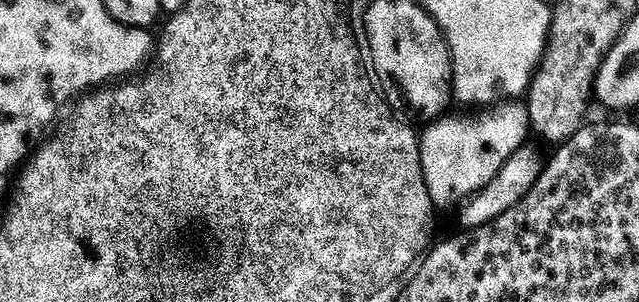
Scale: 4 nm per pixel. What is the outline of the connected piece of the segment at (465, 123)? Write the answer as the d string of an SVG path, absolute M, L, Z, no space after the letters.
M525 108L498 109L480 117L449 117L435 119L421 130L418 146L424 183L428 187L431 206L454 205L479 193L504 167L508 155L527 140L530 129L529 115Z

